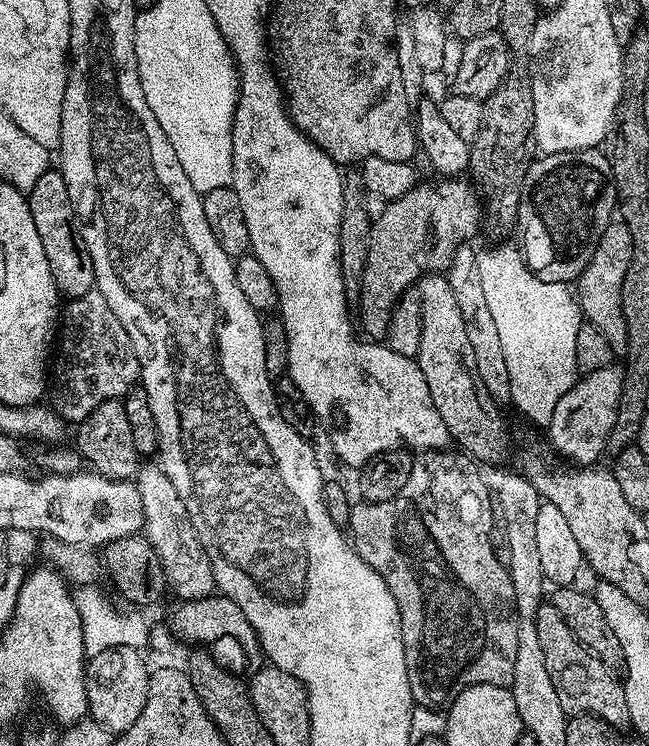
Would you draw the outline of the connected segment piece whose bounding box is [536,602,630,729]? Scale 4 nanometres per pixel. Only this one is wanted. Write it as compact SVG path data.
M541 603L536 612L536 629L542 655L546 657L546 671L554 682L554 691L558 693L558 702L565 714L569 717L597 716L611 728L623 729L630 721L630 710L626 706L621 677L582 647L552 603Z

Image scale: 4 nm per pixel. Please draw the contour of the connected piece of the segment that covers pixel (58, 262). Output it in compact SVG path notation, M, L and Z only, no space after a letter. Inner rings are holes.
M59 170L44 172L26 195L34 226L38 226L38 238L42 238L42 246L46 250L46 262L50 262L50 274L56 283L57 293L68 300L82 298L82 294L95 289L96 275L90 250L80 233L76 207L72 205L64 173Z

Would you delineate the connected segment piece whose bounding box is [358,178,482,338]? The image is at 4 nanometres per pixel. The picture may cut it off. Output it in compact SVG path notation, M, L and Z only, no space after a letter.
M440 178L436 180L437 184L417 183L416 187L410 189L406 194L402 194L402 198L397 200L389 200L384 205L382 214L374 217L372 229L370 230L370 254L366 254L366 270L362 274L362 286L360 287L360 299L358 307L360 307L360 320L364 323L364 328L369 332L367 335L372 338L384 338L388 334L388 318L392 314L393 307L398 299L398 294L403 294L413 287L419 281L421 276L429 274L444 274L447 273L450 262L454 258L454 254L459 248L465 247L469 243L468 240L477 231L482 228L482 200L478 195L477 189L473 187L467 179L464 178Z

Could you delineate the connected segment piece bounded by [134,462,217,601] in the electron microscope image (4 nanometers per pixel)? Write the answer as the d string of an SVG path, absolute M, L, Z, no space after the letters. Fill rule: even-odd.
M144 462L134 477L134 483L142 498L142 534L150 542L154 554L158 554L158 562L164 571L164 582L171 595L173 592L177 601L197 600L213 595L217 591L214 570L198 538L198 530L194 530L194 522L190 522L190 510L186 510L186 502L182 502L178 490L174 490L174 482L170 482L159 463Z

